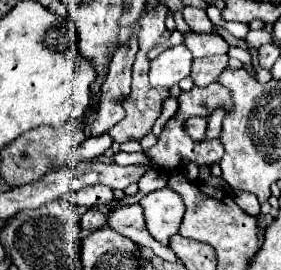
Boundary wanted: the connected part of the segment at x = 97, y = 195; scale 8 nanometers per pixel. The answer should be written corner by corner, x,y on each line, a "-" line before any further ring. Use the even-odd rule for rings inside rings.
90,185
90,187
84,187
76,193
76,203
80,207
98,207
98,205
108,205
116,199
114,191
110,187
104,187
104,185

